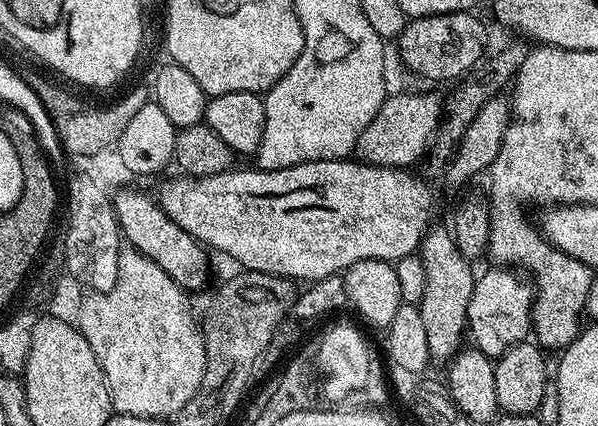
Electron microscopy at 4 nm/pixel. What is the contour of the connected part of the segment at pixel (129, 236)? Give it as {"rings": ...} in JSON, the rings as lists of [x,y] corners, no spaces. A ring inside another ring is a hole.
{"rings":[[[120,189],[112,197],[112,206],[120,224],[123,240],[136,252],[146,255],[174,283],[178,283],[185,291],[200,289],[208,281],[208,265],[204,262],[205,246],[196,241],[178,223],[174,223],[166,211],[162,211],[155,196],[147,197],[140,189]]]}

